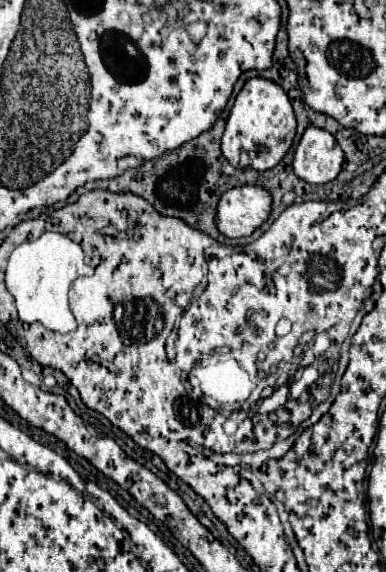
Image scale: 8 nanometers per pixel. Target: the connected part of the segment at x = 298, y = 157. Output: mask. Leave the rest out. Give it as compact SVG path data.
M309 126L295 150L293 170L309 184L325 184L337 178L343 166L343 150L337 140L315 126Z

